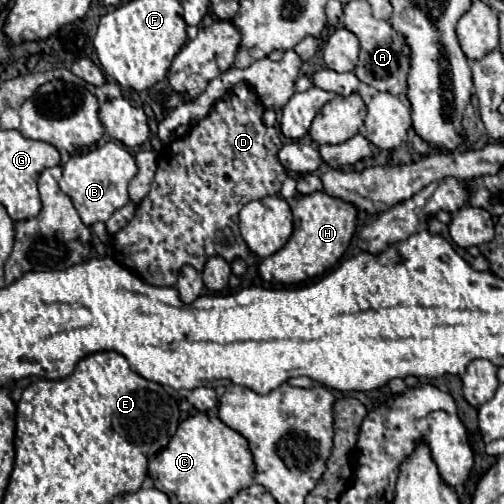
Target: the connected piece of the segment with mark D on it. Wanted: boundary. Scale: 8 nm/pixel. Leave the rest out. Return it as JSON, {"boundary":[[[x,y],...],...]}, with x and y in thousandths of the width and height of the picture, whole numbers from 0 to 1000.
{"boundary":[[[478,163],[454,175],[446,190],[427,202],[419,222],[399,242],[379,250],[367,270],[347,274],[319,294],[327,302],[312,306],[312,345],[304,353],[300,381],[272,409],[260,440],[240,452],[236,464],[228,464],[224,492],[228,516],[236,524],[264,536],[304,567],[347,567],[351,544],[363,524],[379,524],[391,540],[399,540],[415,508],[442,508],[450,520],[466,512],[478,512],[490,524],[510,520],[510,508],[494,500],[474,464],[470,425],[498,397],[554,385],[558,365],[569,353],[569,337],[550,313],[562,282],[546,254],[530,254],[522,246],[518,230],[518,194],[502,183],[502,175],[494,175],[490,163]]]}

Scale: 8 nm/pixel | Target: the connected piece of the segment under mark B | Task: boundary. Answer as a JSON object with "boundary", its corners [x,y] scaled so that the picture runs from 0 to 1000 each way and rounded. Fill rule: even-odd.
{"boundary":[[[212,282],[208,290],[177,306],[141,310],[125,325],[125,353],[117,357],[117,369],[145,397],[145,409],[157,421],[165,444],[181,448],[188,440],[212,440],[228,417],[244,413],[256,401],[252,365],[268,349],[268,341],[272,341],[268,313],[236,286]]]}

